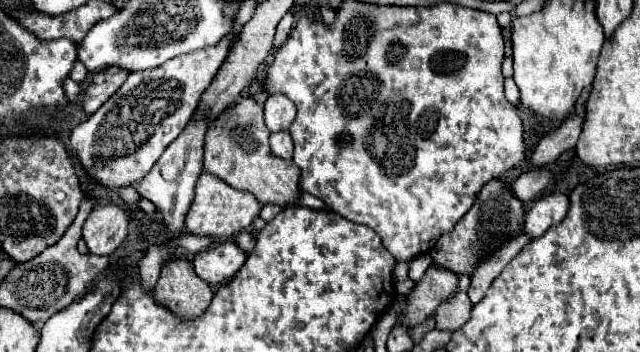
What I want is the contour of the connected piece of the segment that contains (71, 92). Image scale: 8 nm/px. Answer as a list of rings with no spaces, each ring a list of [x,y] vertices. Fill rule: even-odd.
[[[64,78],[64,80],[62,80],[62,88],[64,88],[68,100],[70,100],[70,102],[76,102],[76,98],[78,98],[78,94],[80,94],[80,86],[78,86],[72,78]]]

